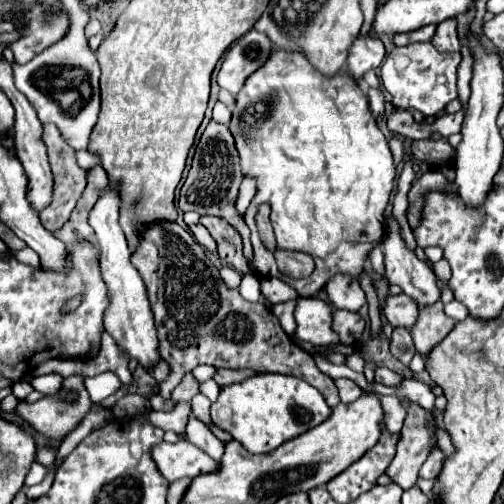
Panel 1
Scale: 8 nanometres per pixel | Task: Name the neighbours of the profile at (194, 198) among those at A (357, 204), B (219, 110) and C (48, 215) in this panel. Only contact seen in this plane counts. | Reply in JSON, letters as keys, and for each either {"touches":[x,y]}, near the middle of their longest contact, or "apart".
{"A":{"touches":[237,150]},"B":{"touches":[219,123]},"C":"apart"}

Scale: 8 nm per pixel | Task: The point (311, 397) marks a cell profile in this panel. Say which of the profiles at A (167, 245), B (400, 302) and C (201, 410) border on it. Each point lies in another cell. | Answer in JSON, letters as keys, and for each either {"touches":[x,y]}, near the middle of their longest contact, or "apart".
{"A":{"touches":[305,381]},"B":"apart","C":{"touches":[210,413]}}

